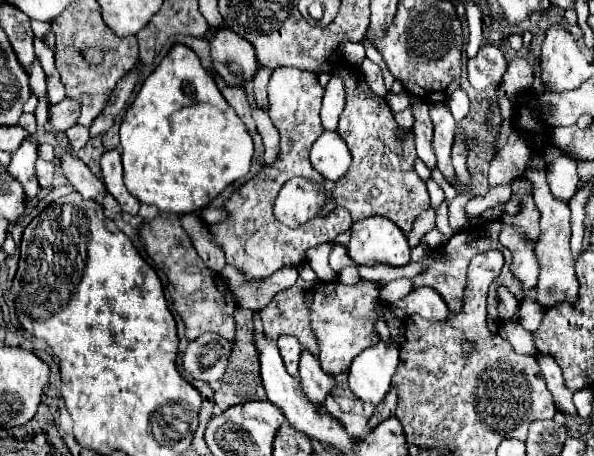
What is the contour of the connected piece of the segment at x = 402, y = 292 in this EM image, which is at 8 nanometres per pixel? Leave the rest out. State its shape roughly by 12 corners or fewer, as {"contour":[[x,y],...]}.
{"contour":[[412,279],[382,285],[378,297],[384,303],[406,297]]}

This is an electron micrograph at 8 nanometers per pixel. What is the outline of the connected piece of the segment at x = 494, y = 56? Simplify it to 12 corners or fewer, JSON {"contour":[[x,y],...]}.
{"contour":[[494,45],[468,59],[468,81],[476,91],[494,89],[506,59]]}

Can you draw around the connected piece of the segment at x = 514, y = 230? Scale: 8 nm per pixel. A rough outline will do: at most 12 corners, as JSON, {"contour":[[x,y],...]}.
{"contour":[[524,195],[520,211],[502,215],[500,243],[512,253],[510,271],[534,287],[538,209]]}

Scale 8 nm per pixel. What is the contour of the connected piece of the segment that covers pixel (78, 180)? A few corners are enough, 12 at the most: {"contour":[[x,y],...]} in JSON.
{"contour":[[62,153],[64,177],[84,199],[106,195],[104,183],[78,157]]}

